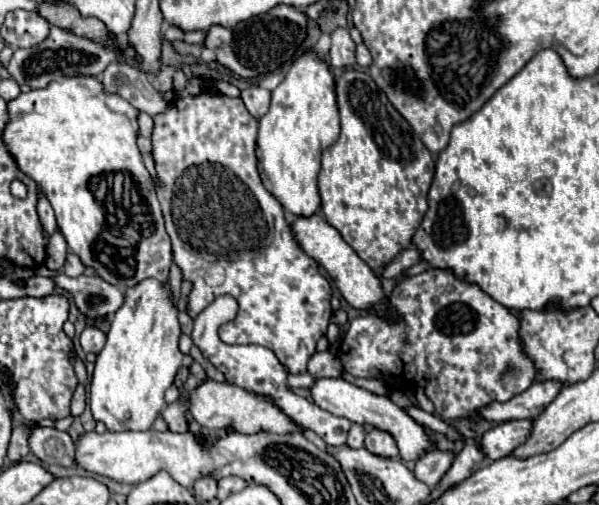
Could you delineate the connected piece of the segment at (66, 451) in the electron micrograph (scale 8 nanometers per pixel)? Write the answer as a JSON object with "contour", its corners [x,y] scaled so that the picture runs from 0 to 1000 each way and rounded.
{"contour":[[[60,834],[47,838],[47,881],[50,893],[70,917],[97,917],[104,925],[127,921],[127,877],[110,853],[97,853],[90,846],[67,846]]]}

